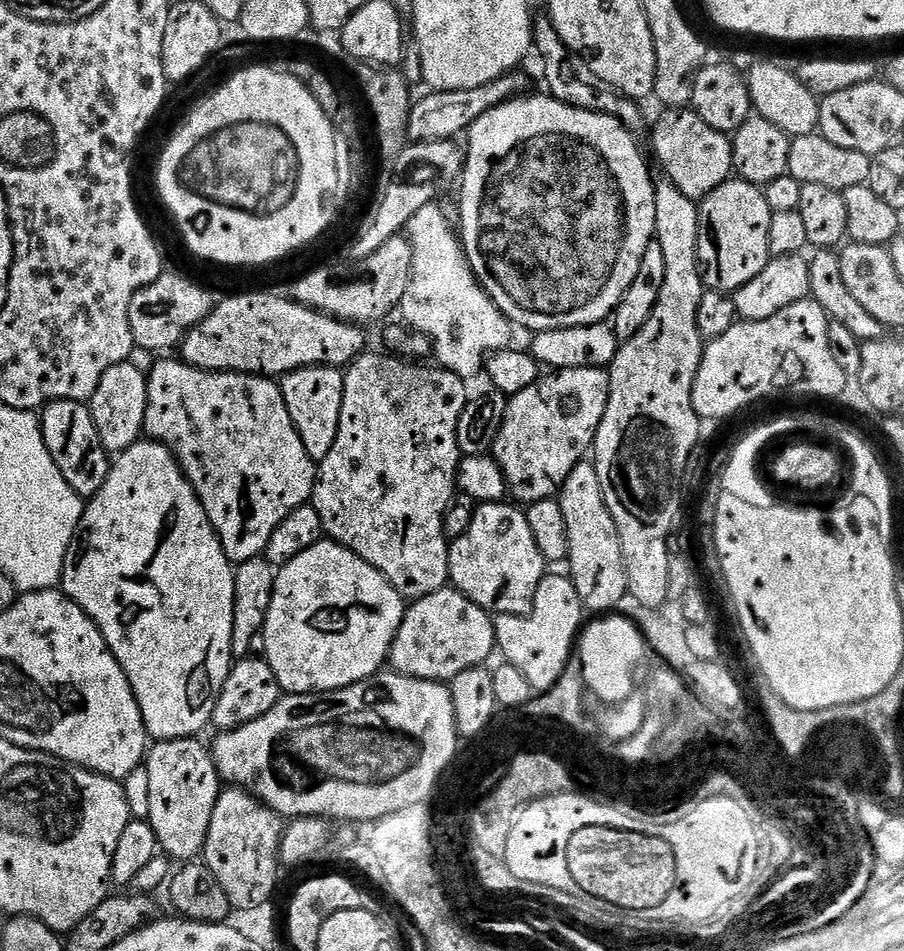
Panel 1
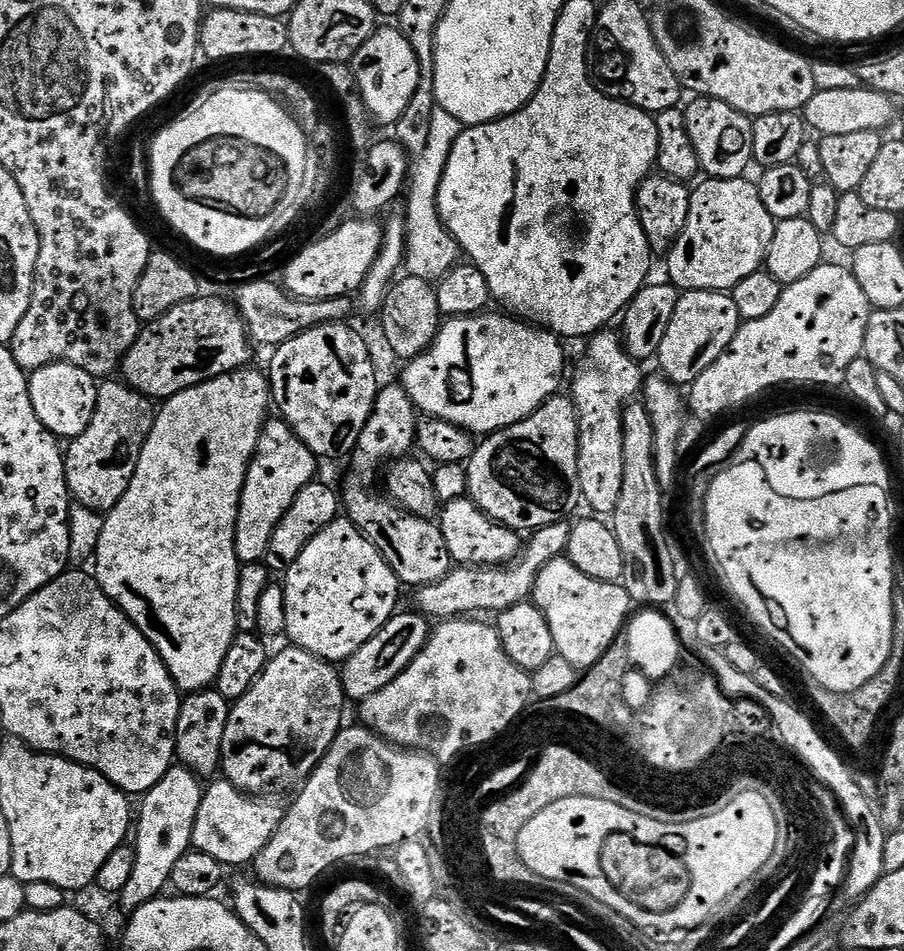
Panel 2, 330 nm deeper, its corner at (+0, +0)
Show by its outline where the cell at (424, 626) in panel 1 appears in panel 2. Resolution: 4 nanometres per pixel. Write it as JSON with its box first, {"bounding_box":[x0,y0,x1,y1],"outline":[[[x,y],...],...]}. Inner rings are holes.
{"bounding_box":[342,614,430,701],"outline":[[[415,614],[416,616],[400,615],[393,615],[374,638],[370,638],[351,653],[352,657],[345,662],[344,668],[342,664],[344,695],[349,701],[369,700],[371,696],[378,694],[386,686],[390,686],[390,682],[394,682],[394,678],[398,678],[398,674],[402,674],[402,670],[406,670],[410,666],[413,658],[427,644],[430,635],[429,621],[420,614]]]}

